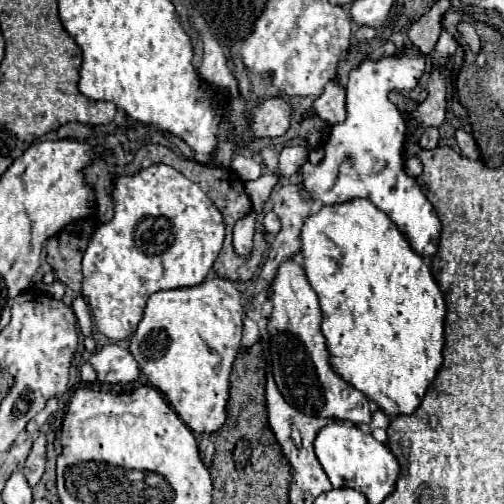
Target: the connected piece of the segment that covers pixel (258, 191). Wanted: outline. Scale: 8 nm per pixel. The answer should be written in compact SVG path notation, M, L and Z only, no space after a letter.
M261 175L255 181L247 181L245 183L245 191L253 203L253 211L255 215L261 215L265 209L265 203L269 201L269 195L273 191L273 187L277 185L277 175Z

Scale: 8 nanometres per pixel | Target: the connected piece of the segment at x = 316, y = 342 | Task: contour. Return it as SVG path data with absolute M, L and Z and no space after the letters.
M291 257L285 259L271 283L273 311L269 317L269 347L271 347L271 369L275 383L297 411L313 417L331 417L351 421L355 425L367 425L371 419L369 399L349 385L333 367L327 351L327 341L321 333L321 309L315 291L309 287L303 267Z

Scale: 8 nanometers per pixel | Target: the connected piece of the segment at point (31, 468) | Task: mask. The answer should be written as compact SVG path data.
M37 433L33 441L33 449L23 467L23 475L31 487L35 487L41 481L45 473L45 463L47 463L47 439L45 439L45 433Z

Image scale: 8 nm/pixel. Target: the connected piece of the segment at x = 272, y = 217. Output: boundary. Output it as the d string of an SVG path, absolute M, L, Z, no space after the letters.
M272 210L265 215L262 224L265 232L273 234L278 233L281 228L281 223L279 221L279 218Z

